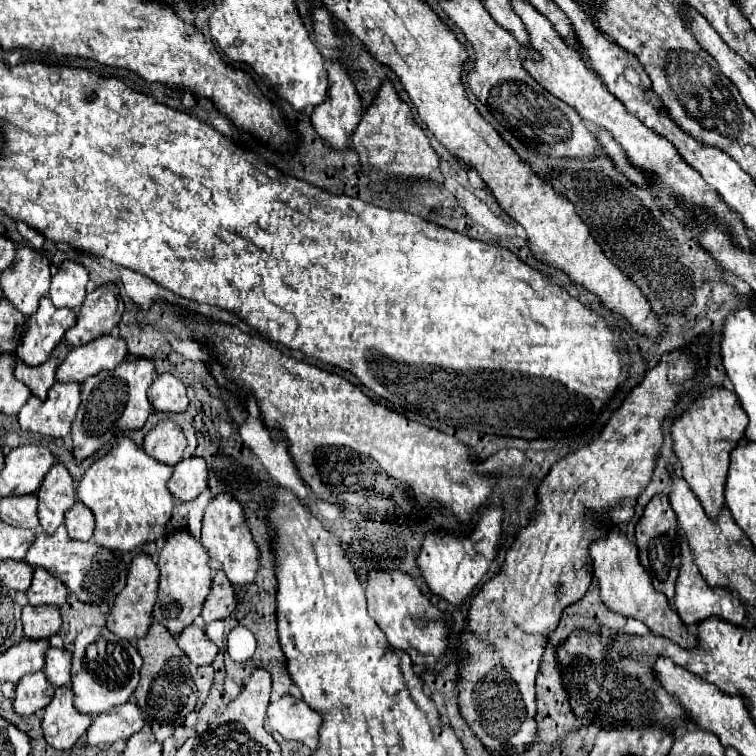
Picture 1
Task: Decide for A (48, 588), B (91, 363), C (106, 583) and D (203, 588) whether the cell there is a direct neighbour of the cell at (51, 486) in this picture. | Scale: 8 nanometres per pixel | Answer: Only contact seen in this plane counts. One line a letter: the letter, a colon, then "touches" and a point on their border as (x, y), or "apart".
A: apart
B: apart
C: touches (50, 533)
D: apart

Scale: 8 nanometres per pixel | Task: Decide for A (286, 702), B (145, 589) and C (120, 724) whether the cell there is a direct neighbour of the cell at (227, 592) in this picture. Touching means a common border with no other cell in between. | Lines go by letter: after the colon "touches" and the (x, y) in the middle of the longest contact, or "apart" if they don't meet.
A: apart
B: apart
C: apart

